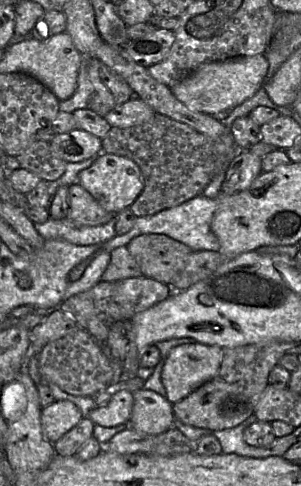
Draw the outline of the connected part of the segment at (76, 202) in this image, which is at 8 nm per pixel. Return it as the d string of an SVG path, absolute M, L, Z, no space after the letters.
M80 184L68 187L67 218L83 226L98 226L109 222L117 214L106 211Z

